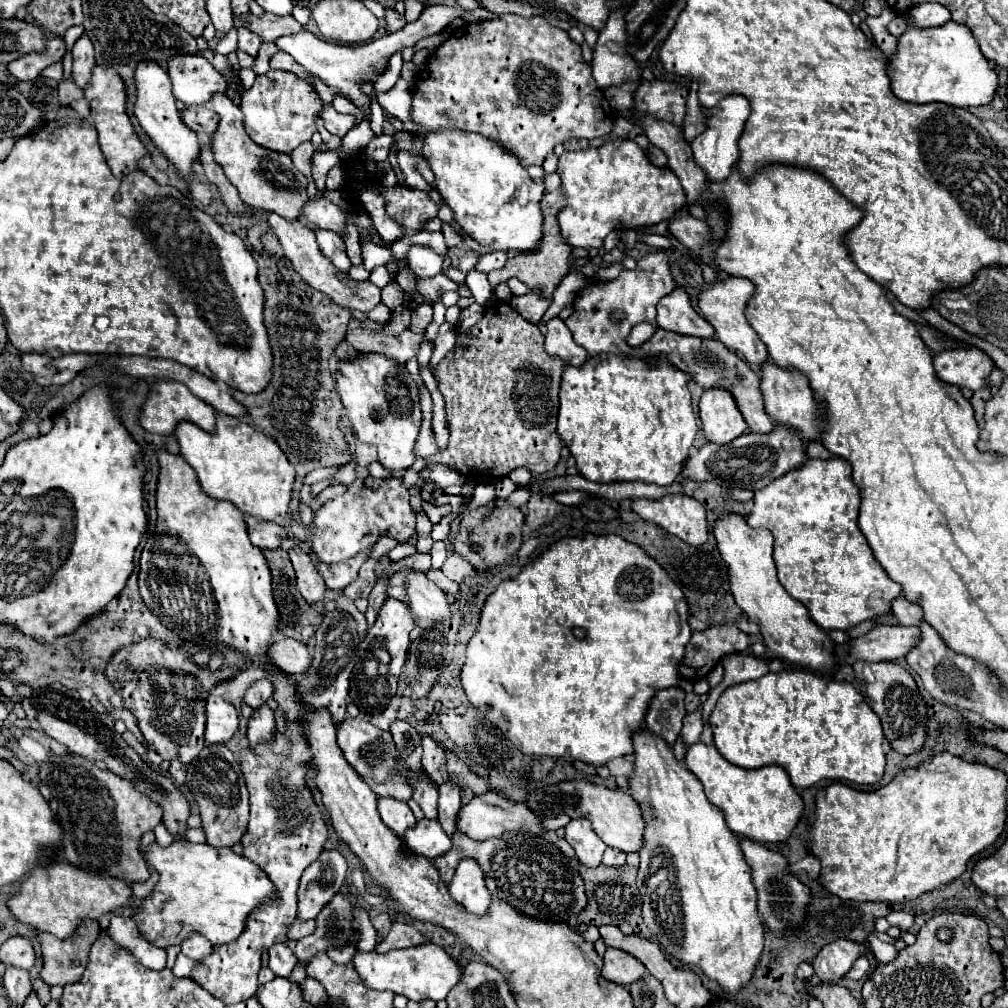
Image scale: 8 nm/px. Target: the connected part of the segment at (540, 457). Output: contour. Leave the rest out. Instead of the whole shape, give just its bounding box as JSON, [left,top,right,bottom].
[430,301,564,483]

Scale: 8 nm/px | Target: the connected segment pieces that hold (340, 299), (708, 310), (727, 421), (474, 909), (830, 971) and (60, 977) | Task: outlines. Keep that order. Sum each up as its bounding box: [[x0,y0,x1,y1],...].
[[268,213,380,313],[698,277,768,367],[700,389,748,443],[448,857,492,915],[812,939,866,983],[40,921,102,985]]

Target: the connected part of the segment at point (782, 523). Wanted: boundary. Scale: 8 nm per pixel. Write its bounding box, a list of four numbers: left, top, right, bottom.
[748,457,902,629]

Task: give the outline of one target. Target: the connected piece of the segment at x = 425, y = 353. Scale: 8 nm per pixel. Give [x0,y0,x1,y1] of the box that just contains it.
[417,337,432,370]

